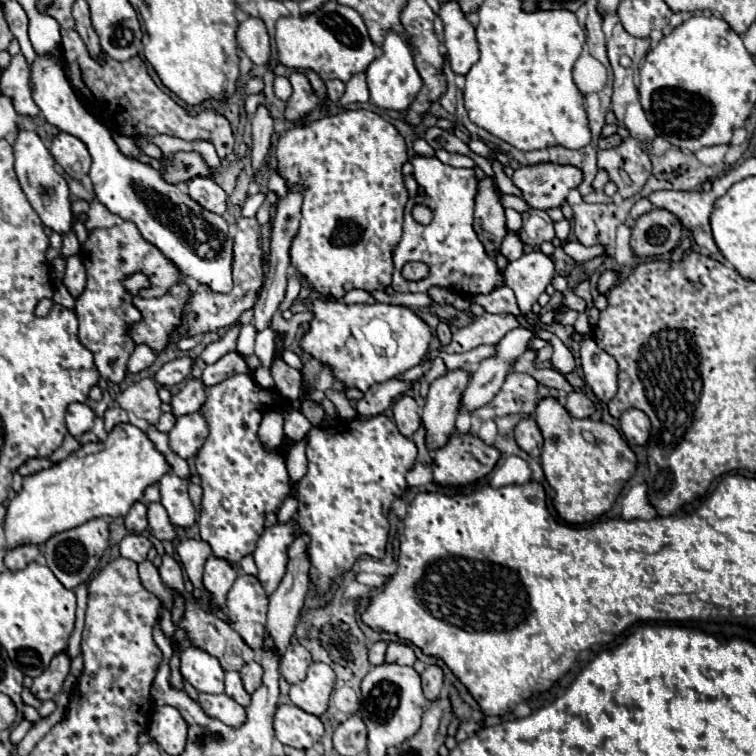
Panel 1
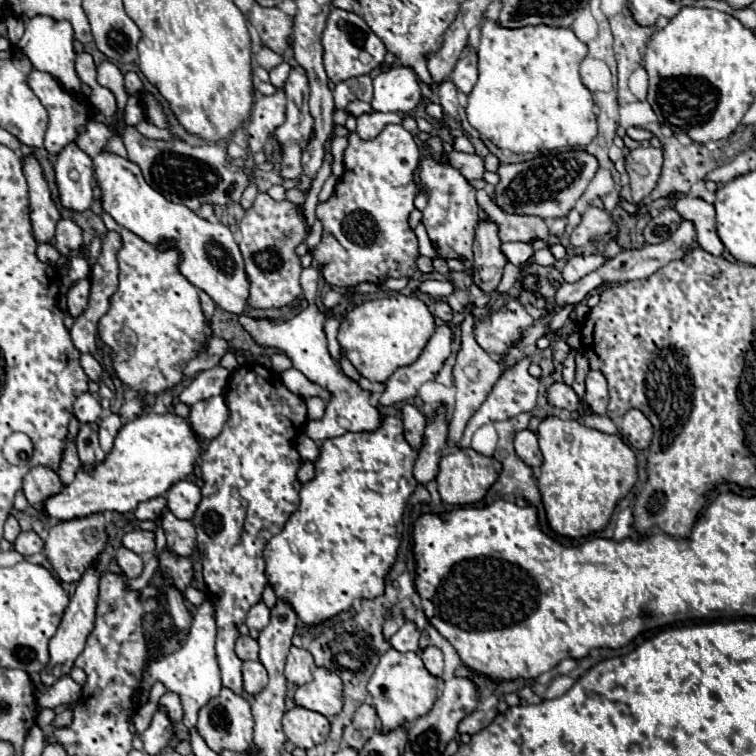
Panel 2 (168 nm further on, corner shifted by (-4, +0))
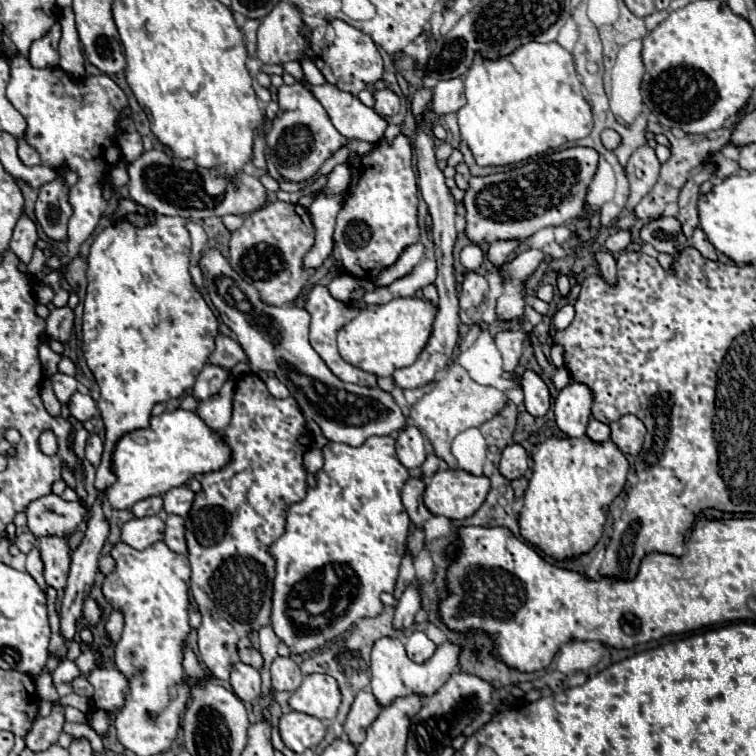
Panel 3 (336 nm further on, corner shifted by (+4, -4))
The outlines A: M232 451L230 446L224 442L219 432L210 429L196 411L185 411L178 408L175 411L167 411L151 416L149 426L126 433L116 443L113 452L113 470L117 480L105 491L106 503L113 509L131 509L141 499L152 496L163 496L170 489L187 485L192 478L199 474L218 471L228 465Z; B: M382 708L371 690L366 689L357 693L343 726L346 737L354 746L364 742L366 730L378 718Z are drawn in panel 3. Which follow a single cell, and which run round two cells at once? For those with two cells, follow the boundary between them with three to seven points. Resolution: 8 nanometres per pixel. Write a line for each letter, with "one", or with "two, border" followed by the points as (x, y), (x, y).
A: one
B: one

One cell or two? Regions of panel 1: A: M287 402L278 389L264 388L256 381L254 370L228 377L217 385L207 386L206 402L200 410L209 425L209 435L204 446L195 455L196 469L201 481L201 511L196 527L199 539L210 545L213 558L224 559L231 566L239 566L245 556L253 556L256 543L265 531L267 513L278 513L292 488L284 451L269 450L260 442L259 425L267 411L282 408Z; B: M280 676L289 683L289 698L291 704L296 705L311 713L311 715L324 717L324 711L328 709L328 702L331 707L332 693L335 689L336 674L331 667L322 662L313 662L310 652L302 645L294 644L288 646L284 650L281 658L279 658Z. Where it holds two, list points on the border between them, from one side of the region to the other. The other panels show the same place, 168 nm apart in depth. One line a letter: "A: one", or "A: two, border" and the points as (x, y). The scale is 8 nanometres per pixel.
A: one
B: two, border (313, 662), (307, 667), (304, 678), (291, 686)

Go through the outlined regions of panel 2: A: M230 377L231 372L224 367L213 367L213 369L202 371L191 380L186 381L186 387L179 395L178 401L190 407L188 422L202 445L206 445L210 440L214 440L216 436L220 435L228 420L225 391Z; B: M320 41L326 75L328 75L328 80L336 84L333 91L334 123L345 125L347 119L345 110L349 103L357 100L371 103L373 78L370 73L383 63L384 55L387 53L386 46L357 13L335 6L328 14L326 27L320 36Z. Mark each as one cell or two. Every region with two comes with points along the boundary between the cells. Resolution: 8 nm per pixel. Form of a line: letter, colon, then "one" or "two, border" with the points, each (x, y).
A: two, border (224, 394), (217, 394), (198, 400), (190, 407)
B: two, border (369, 74), (360, 74), (355, 77), (346, 78), (336, 84)

